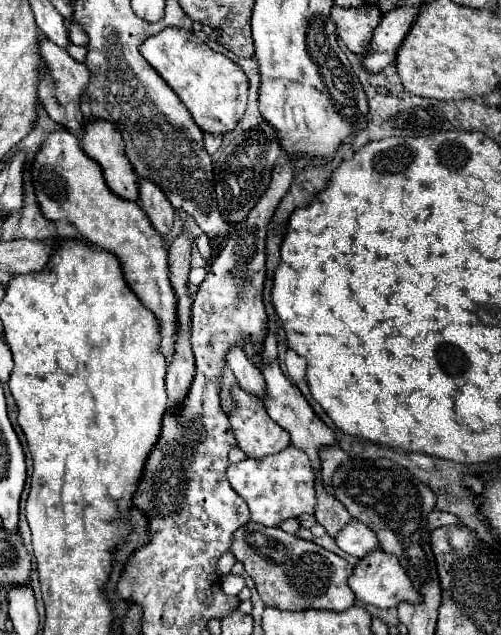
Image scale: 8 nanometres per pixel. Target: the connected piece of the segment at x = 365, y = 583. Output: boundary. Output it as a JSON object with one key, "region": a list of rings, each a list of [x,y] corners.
{"region":[[[375,548],[373,552],[367,552],[367,556],[363,556],[355,564],[353,574],[349,578],[349,588],[355,592],[357,600],[361,600],[363,604],[371,604],[371,606],[377,606],[377,608],[383,608],[383,610],[395,608],[401,602],[417,604],[421,600],[421,594],[415,590],[407,572],[401,568],[397,556],[387,554],[383,548]]]}

